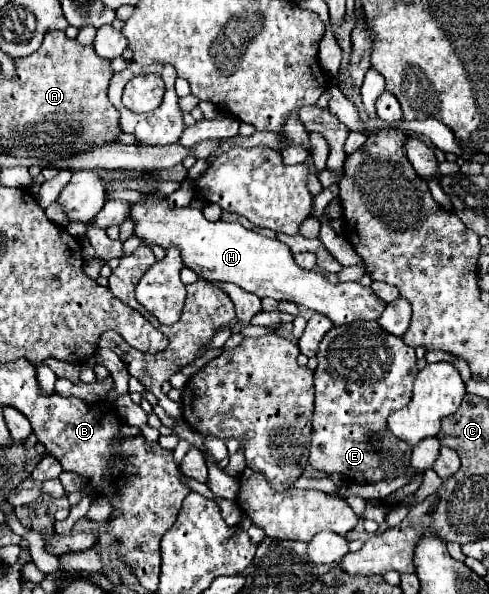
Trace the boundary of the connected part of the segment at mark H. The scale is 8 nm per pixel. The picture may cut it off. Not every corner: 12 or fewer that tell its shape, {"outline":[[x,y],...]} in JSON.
{"outline":[[143,193],[129,219],[147,247],[179,249],[207,281],[327,315],[379,319],[357,281],[297,267],[289,247]]}

